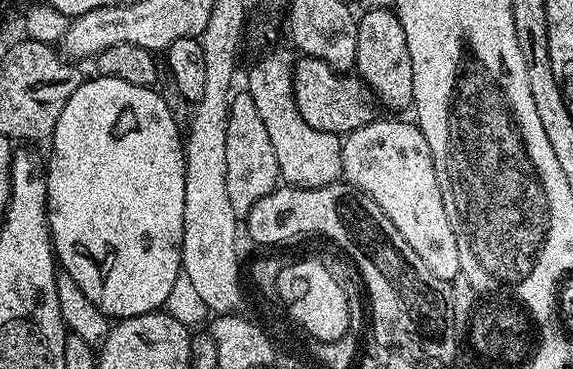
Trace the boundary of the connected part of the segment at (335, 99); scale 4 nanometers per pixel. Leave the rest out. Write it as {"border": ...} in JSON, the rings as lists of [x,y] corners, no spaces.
{"border":[[[306,56],[300,57],[294,63],[293,69],[295,72],[295,103],[305,124],[321,132],[346,136],[352,134],[357,128],[376,121],[375,94],[363,84],[362,78],[351,72],[342,74],[321,60]]]}

